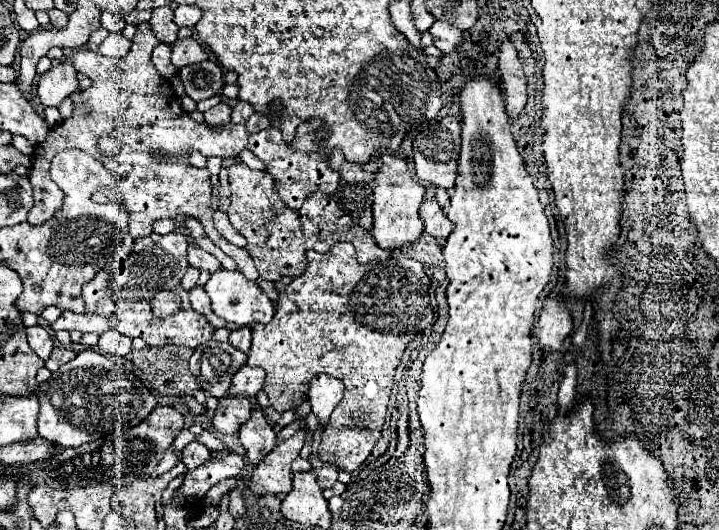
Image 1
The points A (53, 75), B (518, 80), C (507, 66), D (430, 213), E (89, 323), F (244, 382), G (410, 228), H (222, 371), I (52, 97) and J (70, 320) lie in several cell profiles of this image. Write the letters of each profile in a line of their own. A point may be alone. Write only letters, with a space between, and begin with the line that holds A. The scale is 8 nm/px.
A I
B C
D
E J
F
G
H

